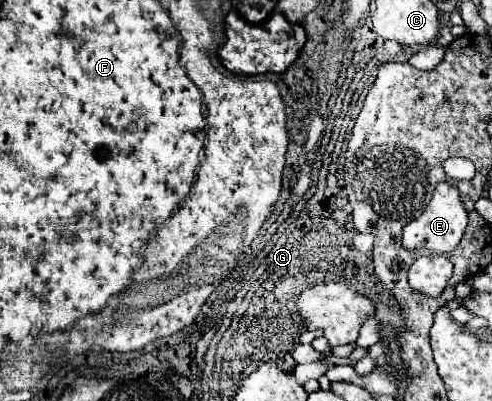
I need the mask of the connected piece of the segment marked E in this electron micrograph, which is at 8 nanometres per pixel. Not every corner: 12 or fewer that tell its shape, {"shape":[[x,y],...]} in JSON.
{"shape":[[440,182],[404,228],[402,248],[458,246],[468,224],[460,190]]}

